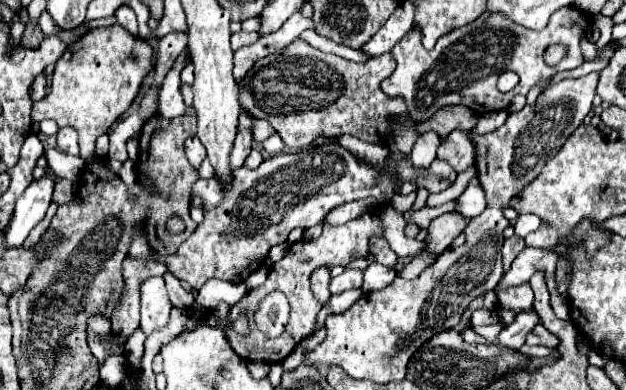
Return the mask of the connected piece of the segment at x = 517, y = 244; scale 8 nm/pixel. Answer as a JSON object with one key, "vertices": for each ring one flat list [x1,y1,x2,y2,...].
{"vertices":[[513,235,513,237,505,239,503,249,501,249,501,255,503,255,503,271,509,271,513,259,521,253,523,247,525,247,525,241,523,241,521,237,515,237,515,235]]}

